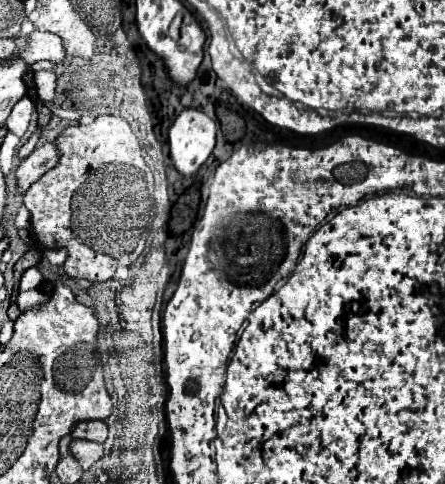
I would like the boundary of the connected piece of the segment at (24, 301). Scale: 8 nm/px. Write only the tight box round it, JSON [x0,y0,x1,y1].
[17,289,49,311]

